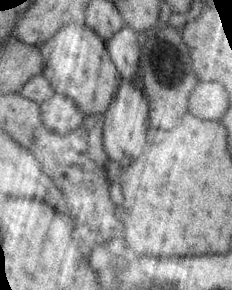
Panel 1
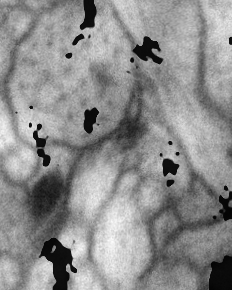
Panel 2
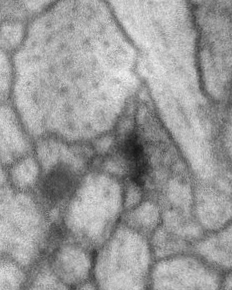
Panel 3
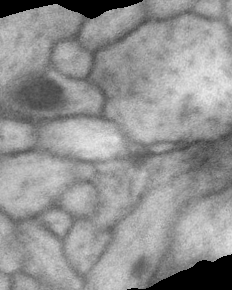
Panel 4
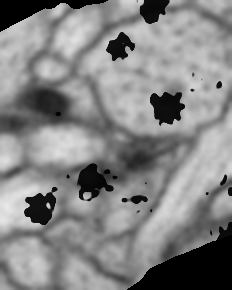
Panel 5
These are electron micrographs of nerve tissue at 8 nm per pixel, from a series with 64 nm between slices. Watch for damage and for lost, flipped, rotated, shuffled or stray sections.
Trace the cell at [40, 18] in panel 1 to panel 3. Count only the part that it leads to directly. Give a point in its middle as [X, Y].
[186, 282]

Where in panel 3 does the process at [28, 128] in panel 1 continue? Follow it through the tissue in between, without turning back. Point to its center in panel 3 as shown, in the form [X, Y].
[212, 209]

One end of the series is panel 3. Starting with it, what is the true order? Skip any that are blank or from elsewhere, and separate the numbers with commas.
3, 5, 2, 4, 1

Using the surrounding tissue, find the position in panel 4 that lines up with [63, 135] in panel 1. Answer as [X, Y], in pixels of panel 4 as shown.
[105, 198]

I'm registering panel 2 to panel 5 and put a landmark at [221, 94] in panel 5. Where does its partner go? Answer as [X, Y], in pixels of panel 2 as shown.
[116, 30]

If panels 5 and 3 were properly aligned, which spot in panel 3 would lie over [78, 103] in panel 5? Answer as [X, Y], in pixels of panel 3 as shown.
[64, 161]

